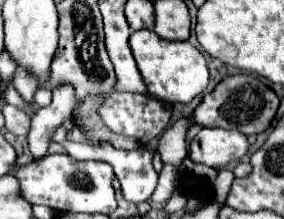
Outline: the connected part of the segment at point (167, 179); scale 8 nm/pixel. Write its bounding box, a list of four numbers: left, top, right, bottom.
[152,163,176,203]

